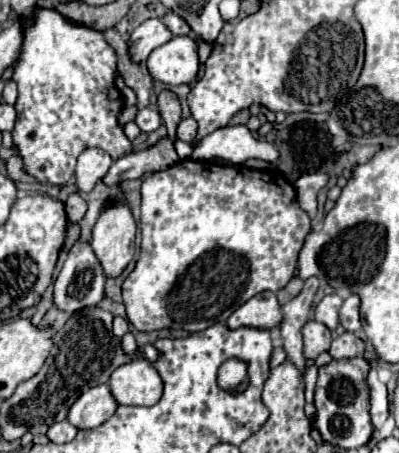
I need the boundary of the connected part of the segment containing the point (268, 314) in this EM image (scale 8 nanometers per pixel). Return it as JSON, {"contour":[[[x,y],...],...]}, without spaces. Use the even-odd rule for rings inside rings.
{"contour":[[[262,291],[248,299],[248,303],[240,305],[226,321],[230,329],[238,327],[258,327],[258,329],[272,329],[280,323],[280,303],[272,291]]]}

